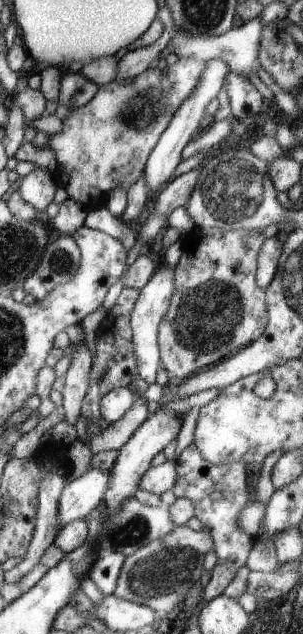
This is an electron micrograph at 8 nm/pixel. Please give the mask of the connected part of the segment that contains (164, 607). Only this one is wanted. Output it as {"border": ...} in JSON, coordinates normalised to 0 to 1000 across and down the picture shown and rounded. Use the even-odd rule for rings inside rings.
{"border":[[[614,826],[591,828],[406,882],[370,938],[492,957],[528,968],[554,967],[667,907],[673,874],[700,863],[686,836],[647,839]]]}

